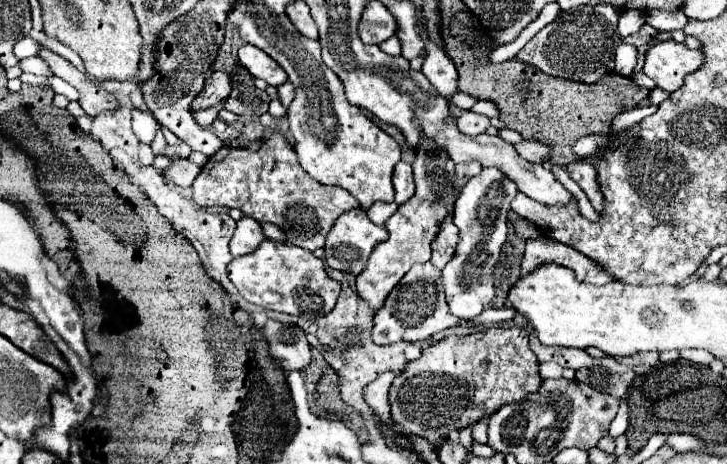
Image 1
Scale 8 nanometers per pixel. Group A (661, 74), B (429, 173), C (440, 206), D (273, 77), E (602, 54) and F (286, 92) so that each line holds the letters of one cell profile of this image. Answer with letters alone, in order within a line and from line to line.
A
B C
D
E
F

